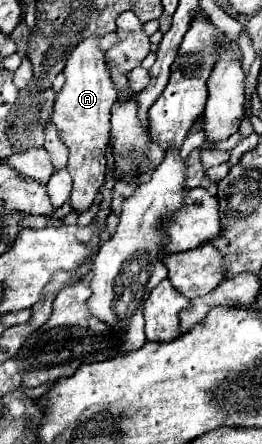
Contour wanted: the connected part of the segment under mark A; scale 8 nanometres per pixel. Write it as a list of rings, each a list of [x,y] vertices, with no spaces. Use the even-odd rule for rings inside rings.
[[[96,37],[86,39],[68,57],[64,67],[66,83],[60,89],[52,113],[52,123],[56,125],[62,143],[68,147],[68,173],[74,179],[70,207],[76,213],[84,213],[94,205],[98,189],[104,183],[106,173],[106,145],[110,141],[110,109],[118,99],[116,85],[110,79],[110,71],[104,65],[104,51],[98,49]]]

